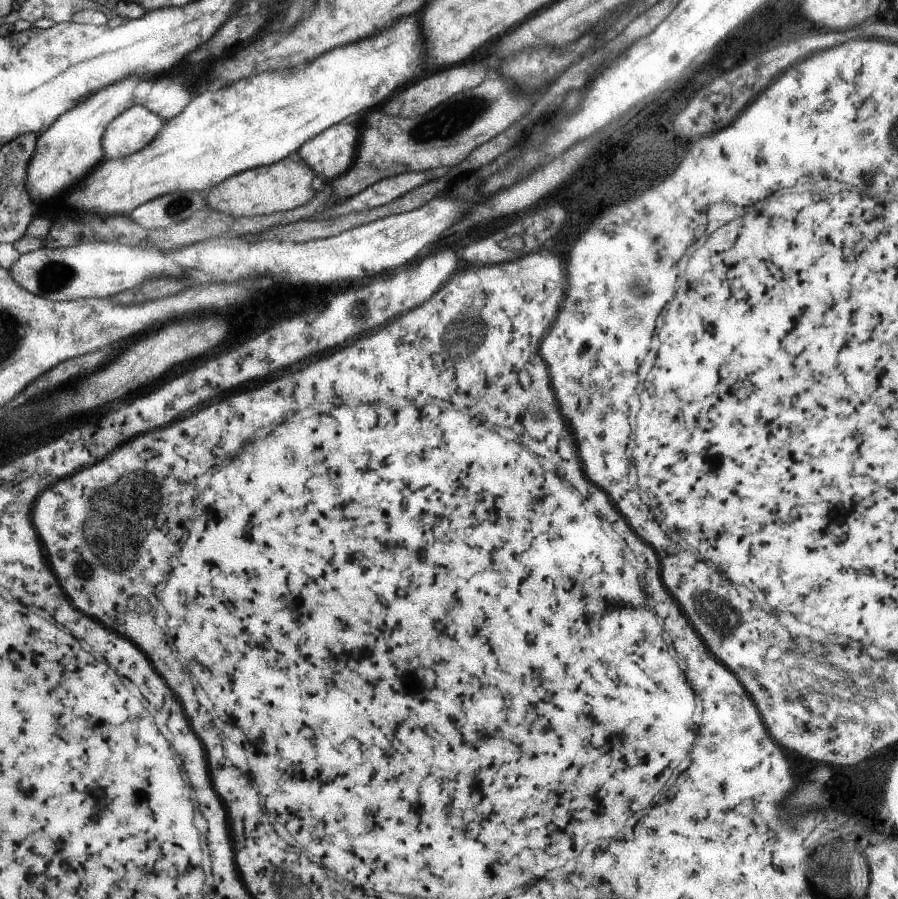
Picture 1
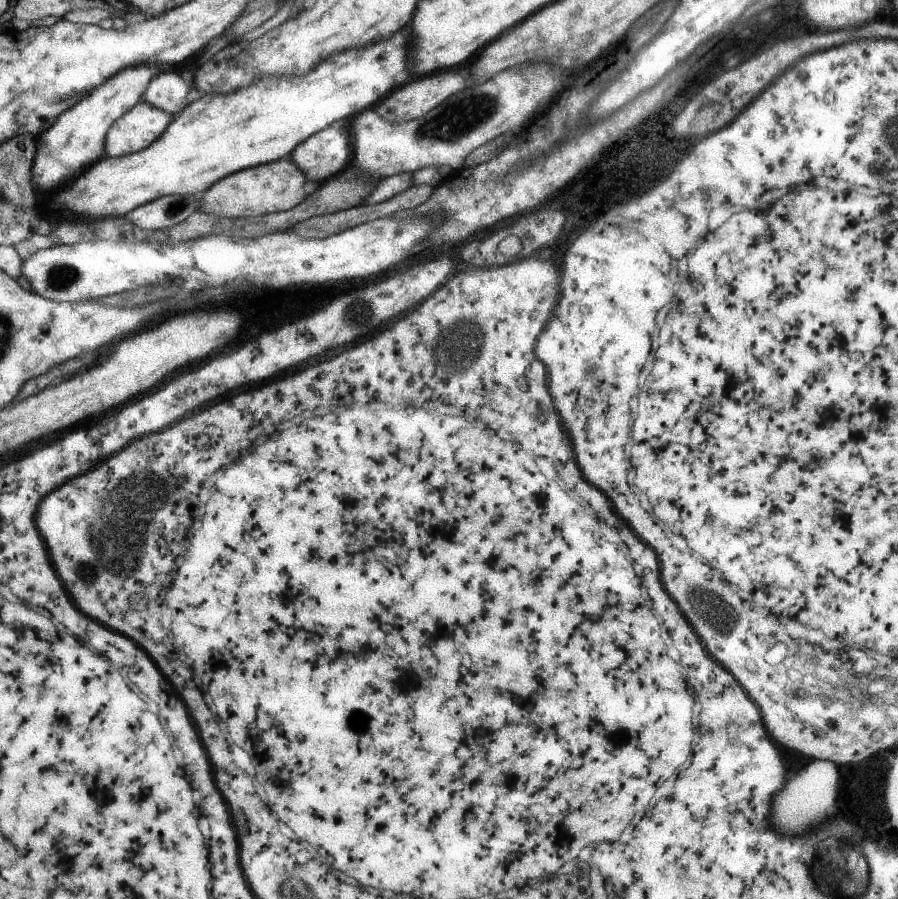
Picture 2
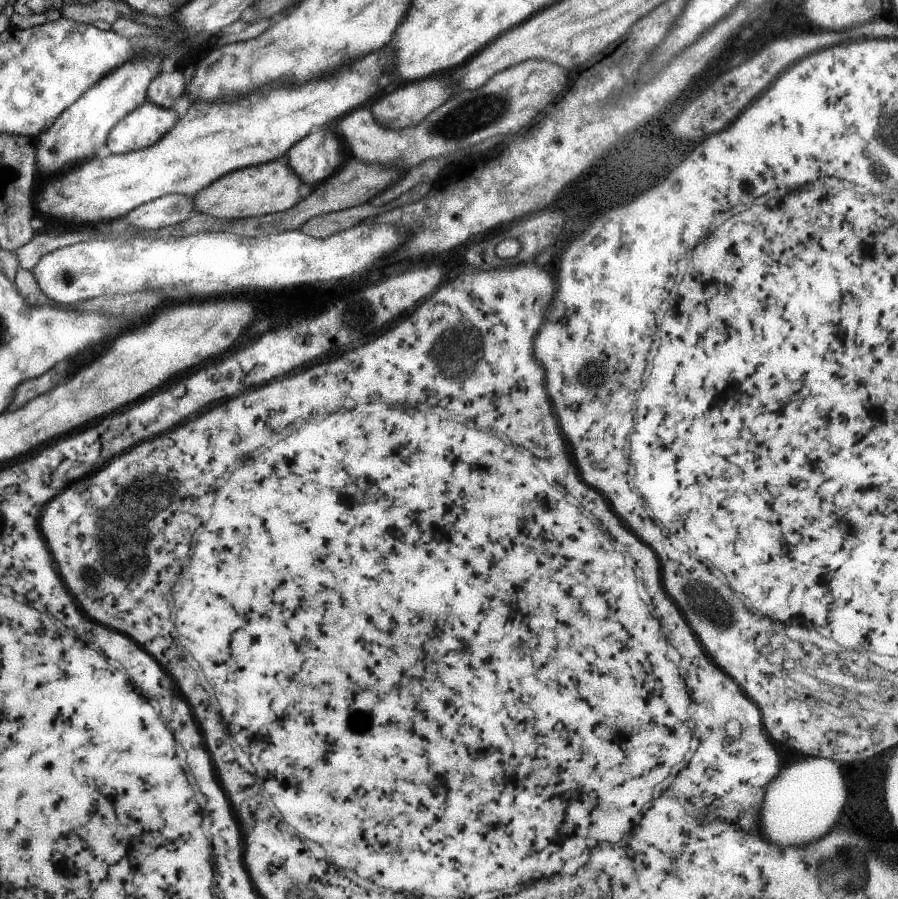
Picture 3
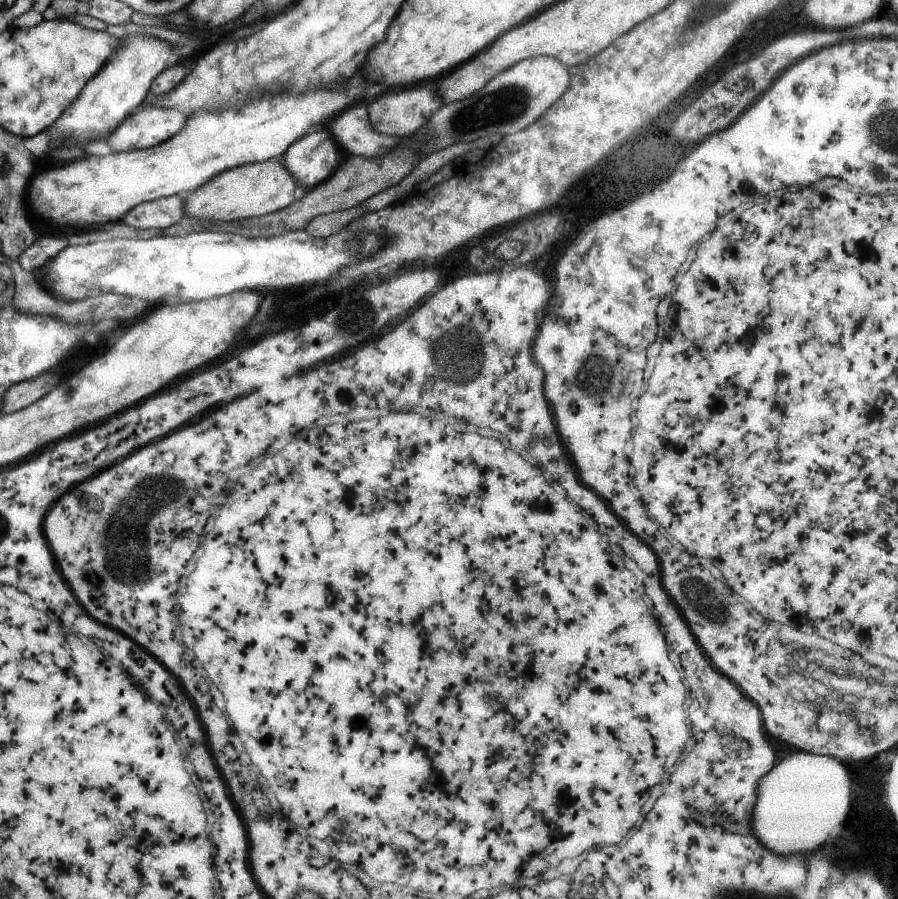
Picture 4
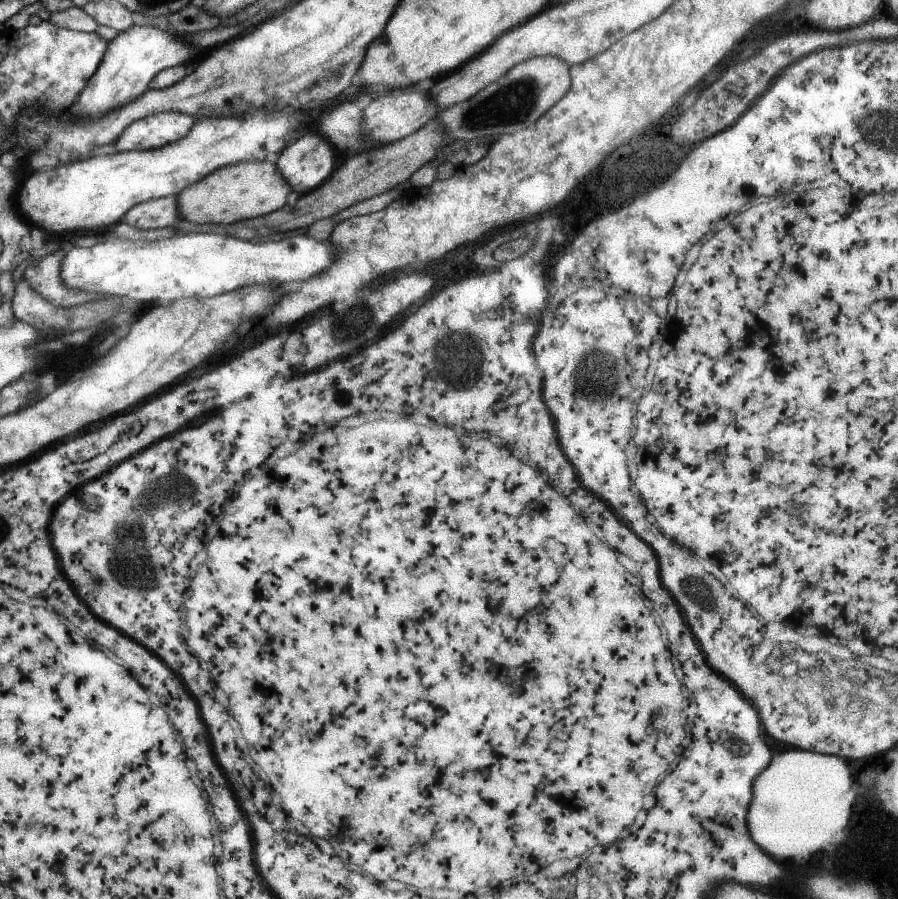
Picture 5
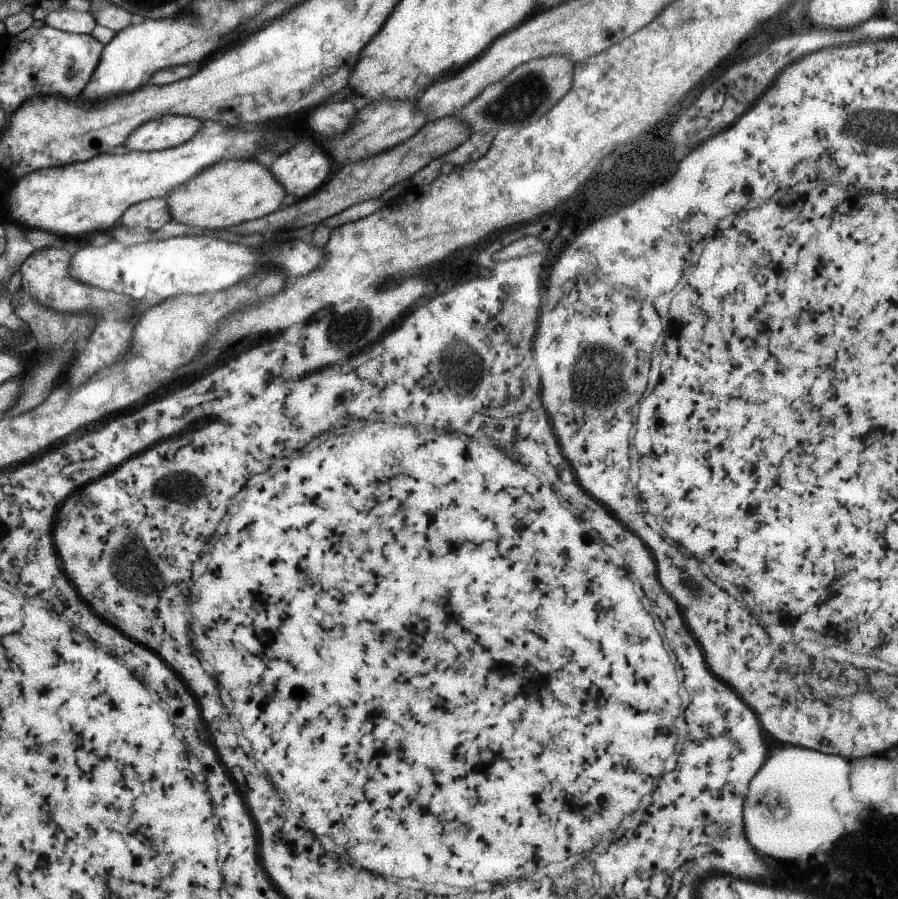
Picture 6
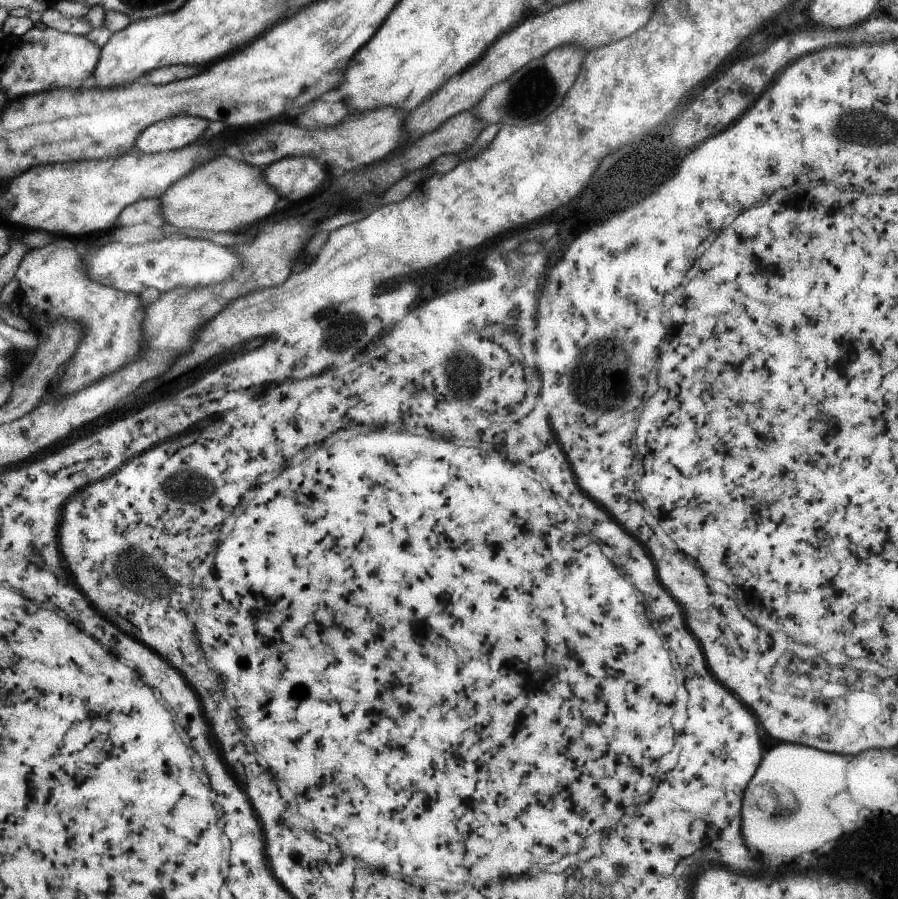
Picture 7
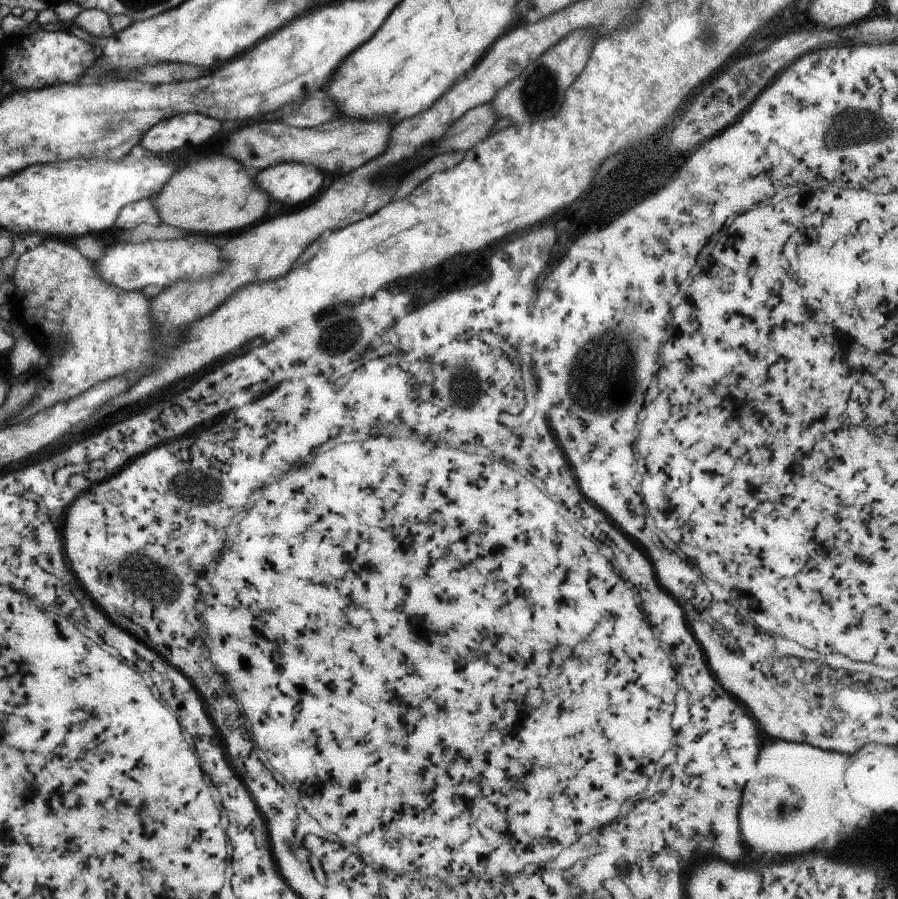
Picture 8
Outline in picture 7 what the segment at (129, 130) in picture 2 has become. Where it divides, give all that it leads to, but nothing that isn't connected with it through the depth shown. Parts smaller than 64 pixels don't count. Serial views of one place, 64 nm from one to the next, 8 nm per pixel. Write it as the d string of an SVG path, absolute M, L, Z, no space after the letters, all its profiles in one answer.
M175 115L144 128L134 140L134 150L158 153L177 150L199 141L208 120L191 115Z

